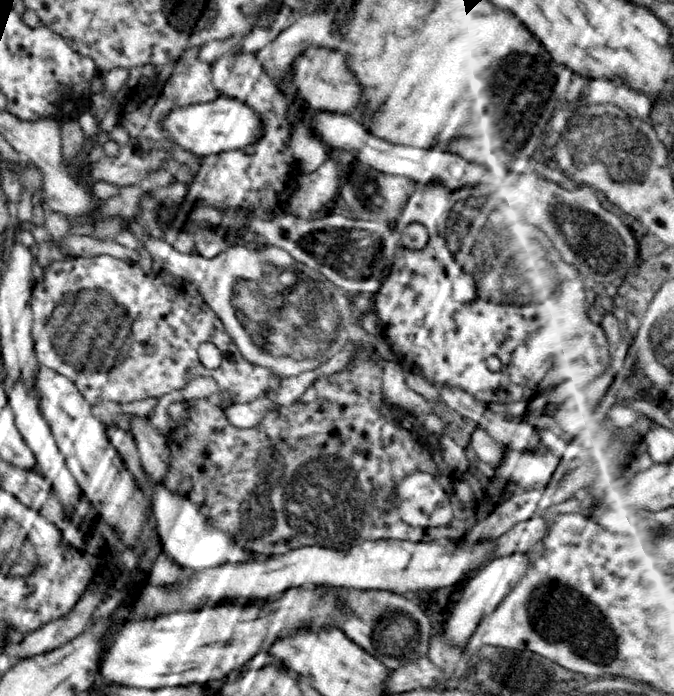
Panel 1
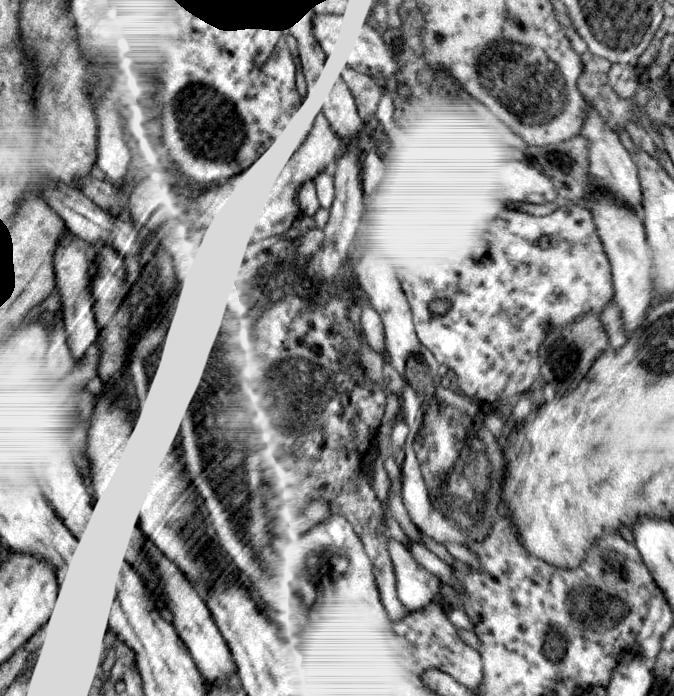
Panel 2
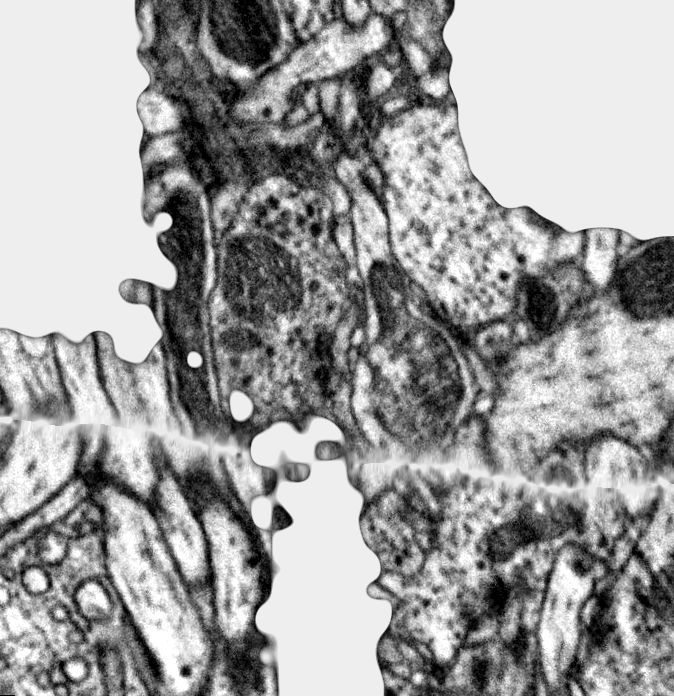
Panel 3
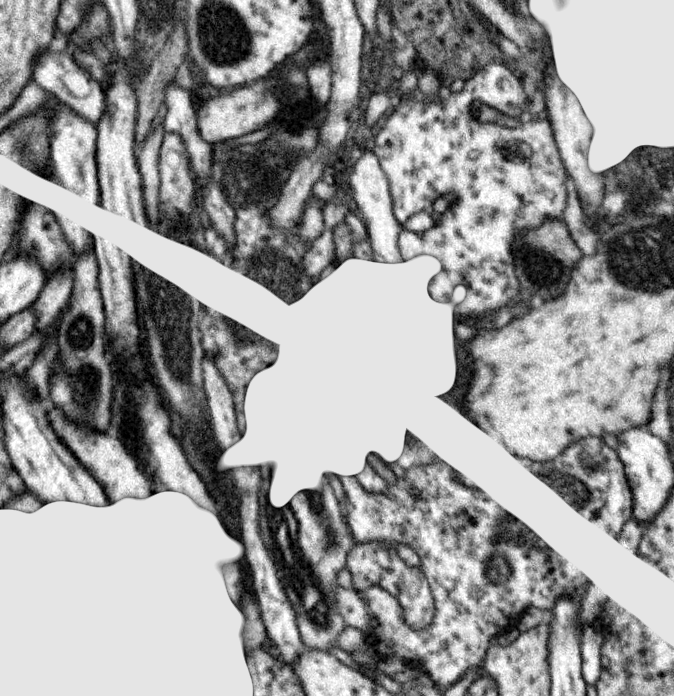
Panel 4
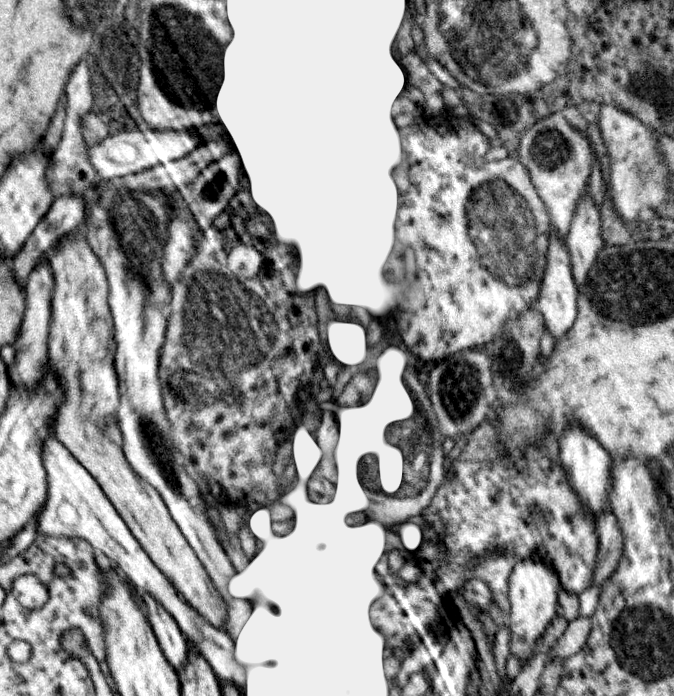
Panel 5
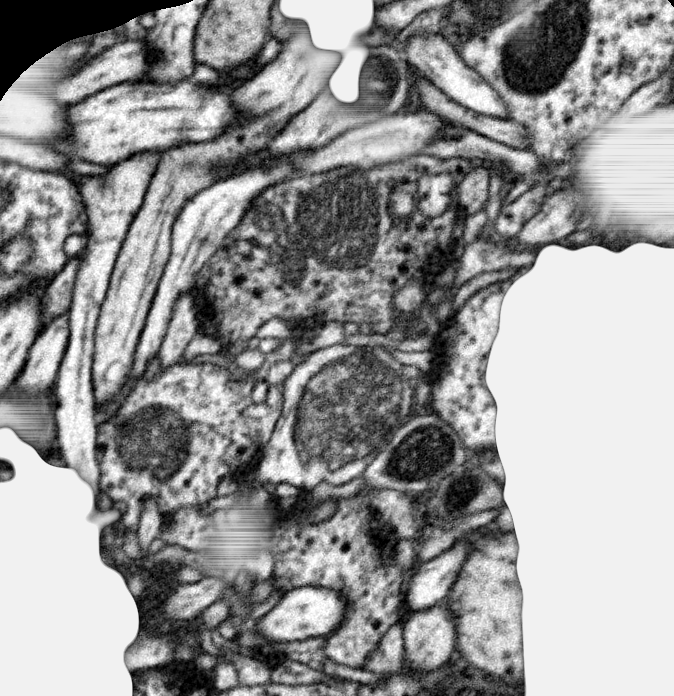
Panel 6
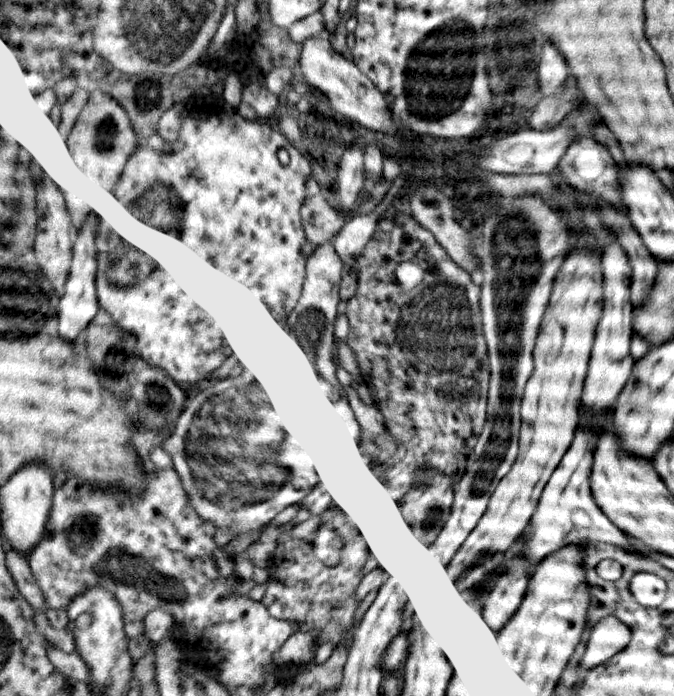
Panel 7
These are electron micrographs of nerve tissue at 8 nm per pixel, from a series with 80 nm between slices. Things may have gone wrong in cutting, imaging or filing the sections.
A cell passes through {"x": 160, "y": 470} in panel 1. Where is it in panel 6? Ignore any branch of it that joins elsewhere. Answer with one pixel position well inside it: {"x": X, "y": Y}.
{"x": 184, "y": 326}

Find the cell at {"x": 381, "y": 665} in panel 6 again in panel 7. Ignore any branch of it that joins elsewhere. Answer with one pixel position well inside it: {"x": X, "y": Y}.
{"x": 16, "y": 564}

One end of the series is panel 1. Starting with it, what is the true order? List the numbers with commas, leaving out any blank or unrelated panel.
1, 6, 5, 7, 3, 2, 4

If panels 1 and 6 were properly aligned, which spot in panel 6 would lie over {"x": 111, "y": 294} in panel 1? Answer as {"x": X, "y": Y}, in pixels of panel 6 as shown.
{"x": 180, "y": 471}

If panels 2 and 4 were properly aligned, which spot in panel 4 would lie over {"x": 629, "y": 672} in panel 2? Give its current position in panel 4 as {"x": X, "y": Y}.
{"x": 565, "y": 588}

